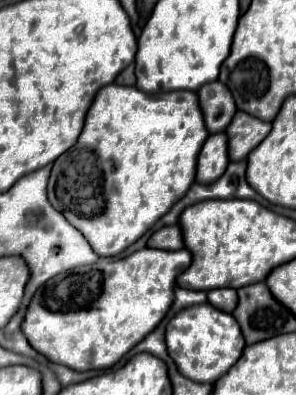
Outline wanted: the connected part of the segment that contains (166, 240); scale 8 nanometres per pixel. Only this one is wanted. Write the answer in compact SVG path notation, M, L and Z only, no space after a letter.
M173 224L173 226L159 228L149 238L149 246L151 248L163 248L163 250L181 250L181 248L185 248L181 226L179 224Z

